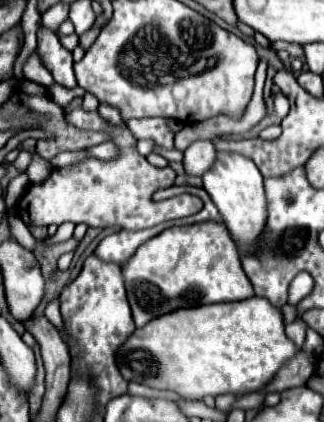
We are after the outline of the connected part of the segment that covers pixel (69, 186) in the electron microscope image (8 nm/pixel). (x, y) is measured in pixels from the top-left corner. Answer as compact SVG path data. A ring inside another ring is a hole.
M76 108L74 112L66 114L66 122L86 130L110 132L112 142L120 148L122 154L110 162L88 158L74 166L54 168L44 182L32 184L20 200L20 218L24 220L26 226L50 226L50 224L60 226L62 222L104 224L104 214L112 214L112 228L118 226L122 230L142 230L166 220L200 212L202 200L192 194L180 194L162 202L152 200L151 197L156 190L174 184L176 173L170 166L158 168L148 164L148 160L134 150L136 138L132 136L132 132L108 126L98 116L98 112L84 112L82 108Z

